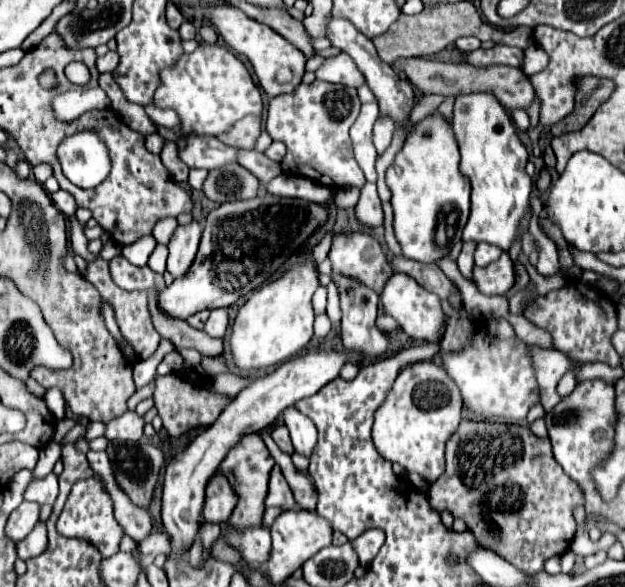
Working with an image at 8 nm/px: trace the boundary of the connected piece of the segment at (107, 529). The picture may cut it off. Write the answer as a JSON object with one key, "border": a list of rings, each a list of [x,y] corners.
{"border":[[[82,480],[82,482],[74,484],[74,488],[66,500],[66,506],[58,518],[56,528],[60,534],[64,534],[68,538],[86,538],[86,540],[94,542],[94,546],[100,548],[104,558],[110,558],[120,550],[120,540],[124,536],[122,526],[116,522],[116,518],[112,514],[110,496],[102,490],[100,482],[96,482],[96,480]]]}

